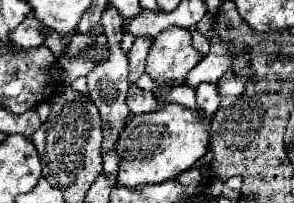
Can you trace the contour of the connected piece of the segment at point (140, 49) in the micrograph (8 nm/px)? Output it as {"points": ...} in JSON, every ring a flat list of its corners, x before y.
{"points":[[137,37,133,47,129,49,127,57,129,57,129,67,131,67,131,73,129,73,131,83,135,83,145,73,145,57,149,53,149,47,151,47,149,37]]}

